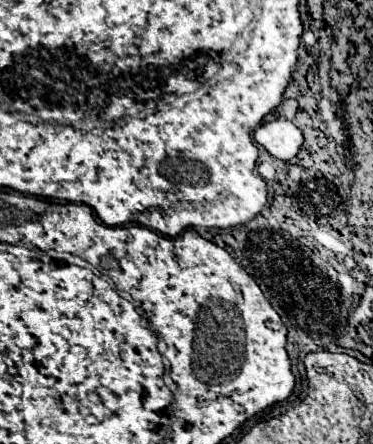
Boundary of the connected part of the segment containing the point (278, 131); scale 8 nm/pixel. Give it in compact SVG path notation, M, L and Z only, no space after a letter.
M287 119L263 123L255 129L253 139L265 147L275 159L289 161L297 155L303 145L303 133Z

